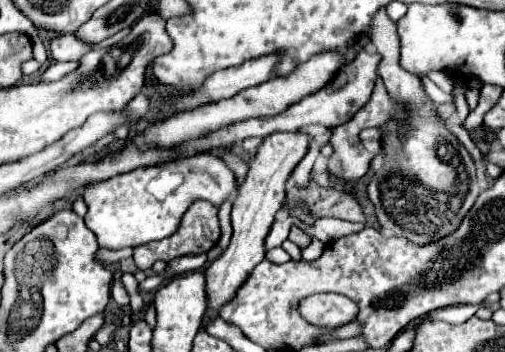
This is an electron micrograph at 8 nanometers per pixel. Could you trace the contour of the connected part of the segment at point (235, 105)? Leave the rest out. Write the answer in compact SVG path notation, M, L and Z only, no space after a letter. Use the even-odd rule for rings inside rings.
M322 51L322 53L314 55L312 59L308 59L306 63L298 65L288 75L280 75L280 77L274 77L258 87L244 89L230 99L222 99L220 103L208 103L206 107L196 107L194 111L180 111L164 121L158 121L158 123L150 125L144 133L136 135L130 143L138 143L138 147L142 147L142 149L146 149L146 147L176 147L178 143L186 143L186 139L198 139L198 135L208 135L210 131L216 131L218 127L228 127L230 123L238 123L242 119L278 115L278 113L286 111L286 107L290 107L290 103L298 103L306 95L312 95L312 93L320 91L322 87L326 87L326 83L330 83L330 79L334 79L334 75L340 71L344 61L346 61L344 55L338 51Z

